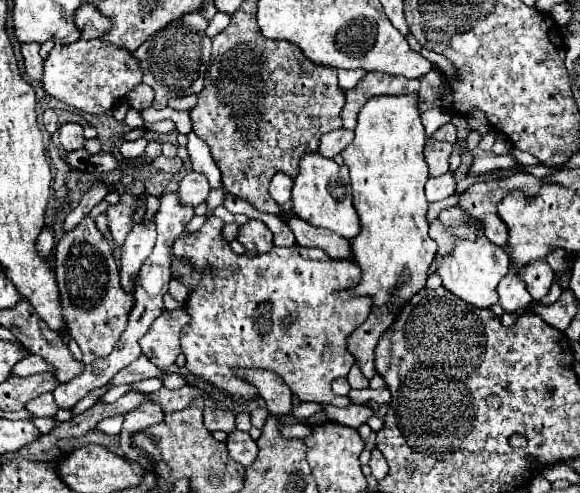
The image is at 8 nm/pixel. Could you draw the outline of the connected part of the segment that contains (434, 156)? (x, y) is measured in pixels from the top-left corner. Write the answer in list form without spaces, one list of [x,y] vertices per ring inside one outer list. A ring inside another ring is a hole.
[[[432,139],[426,141],[424,157],[430,167],[430,177],[448,173],[448,159],[452,155],[452,149],[454,149],[452,143],[440,143],[440,141],[432,141]]]

